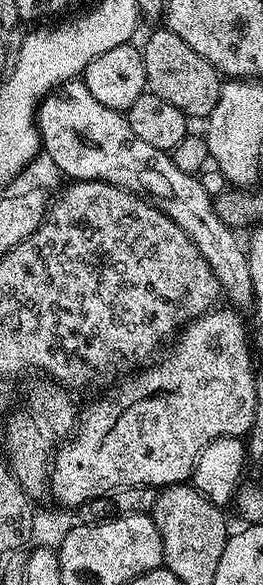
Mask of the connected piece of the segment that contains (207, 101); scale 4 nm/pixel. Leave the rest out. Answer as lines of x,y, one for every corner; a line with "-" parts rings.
159,26
147,38
146,45
141,45
140,51
144,58
144,74
149,91
164,98
164,102
172,102
172,106
176,106
176,110
180,110
187,118
194,118
194,116
205,118
212,114
212,110
216,110
216,102
220,98
220,90
224,83
223,77
204,58
200,58
200,54
196,54
196,50
192,50
192,46
184,42
184,38
172,34
165,26

